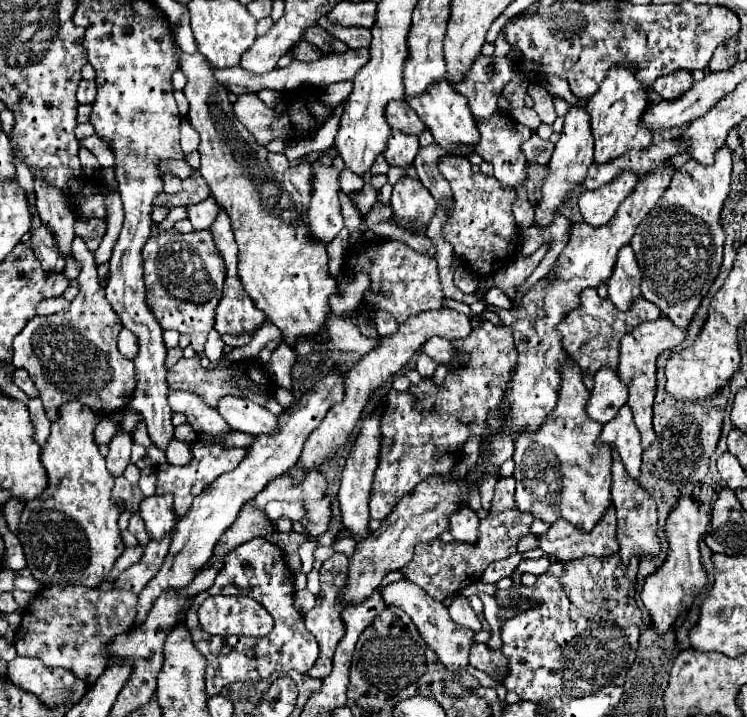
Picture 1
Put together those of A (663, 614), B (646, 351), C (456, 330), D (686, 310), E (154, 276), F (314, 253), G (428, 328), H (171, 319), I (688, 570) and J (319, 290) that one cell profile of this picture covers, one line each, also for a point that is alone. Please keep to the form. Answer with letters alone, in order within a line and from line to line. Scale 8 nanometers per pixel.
A I
B
C G
D
E H
F J

